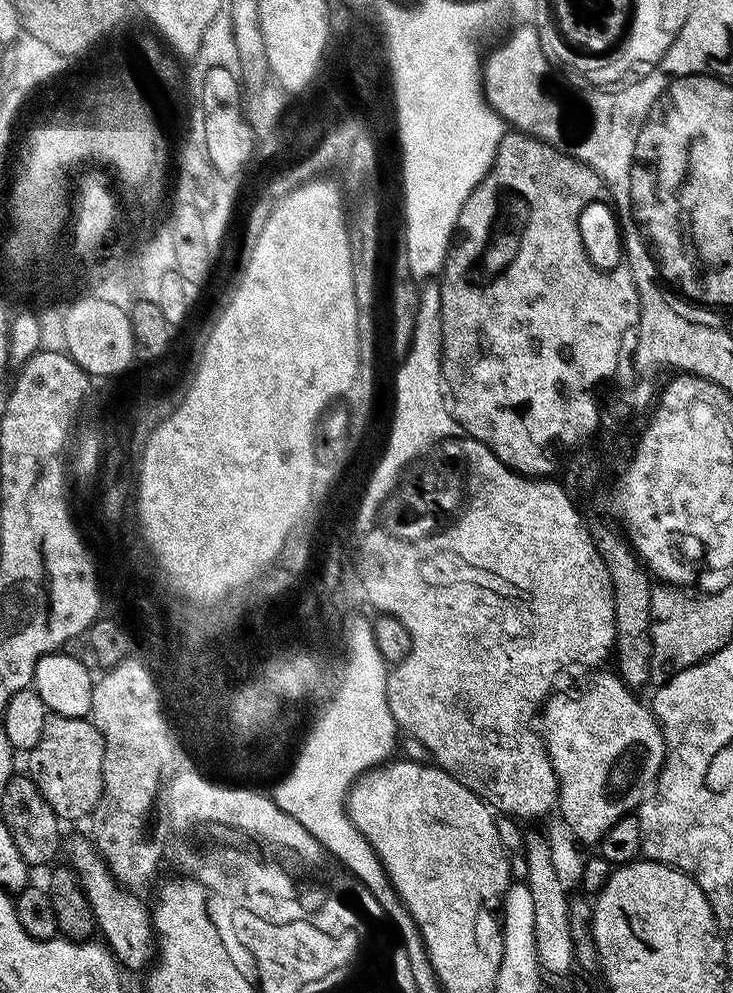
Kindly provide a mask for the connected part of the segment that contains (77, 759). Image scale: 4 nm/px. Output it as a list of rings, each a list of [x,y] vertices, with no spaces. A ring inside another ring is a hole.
[[[49,713],[42,728],[42,737],[27,753],[26,772],[61,821],[87,819],[101,797],[103,758],[104,736],[91,719]]]

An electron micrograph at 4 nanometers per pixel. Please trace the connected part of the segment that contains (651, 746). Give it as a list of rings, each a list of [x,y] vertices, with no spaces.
[[[609,672],[598,673],[581,696],[553,695],[542,709],[543,738],[548,745],[548,757],[554,766],[556,780],[560,783],[558,808],[576,839],[584,846],[595,845],[604,837],[606,830],[618,822],[618,818],[639,809],[641,800],[657,783],[666,755],[664,732],[651,707],[645,701],[643,704],[636,697],[639,695],[619,675]]]

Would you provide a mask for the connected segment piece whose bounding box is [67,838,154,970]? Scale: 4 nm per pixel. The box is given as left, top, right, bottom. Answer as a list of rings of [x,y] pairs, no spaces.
[[[91,839],[76,840],[68,852],[70,865],[76,881],[84,891],[86,902],[94,914],[96,931],[102,937],[109,952],[116,957],[117,965],[145,969],[154,960],[154,929],[149,905],[140,901],[139,895],[129,892],[110,874],[108,863],[100,857]]]

